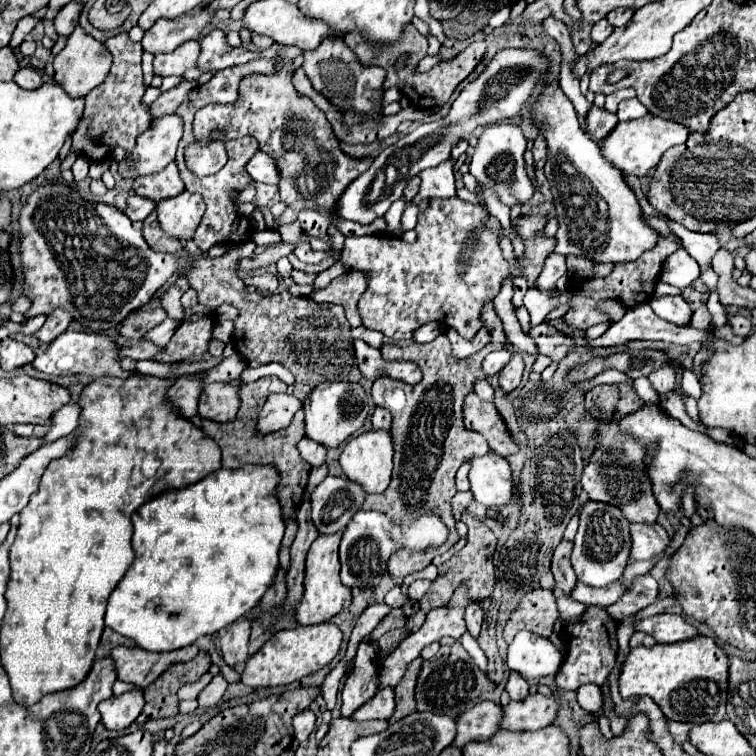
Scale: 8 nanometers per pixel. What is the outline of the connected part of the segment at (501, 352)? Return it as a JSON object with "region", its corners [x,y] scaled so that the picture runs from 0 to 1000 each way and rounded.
{"region":[[[659,462],[640,475],[638,488],[640,488],[643,496],[656,496],[672,478],[675,478],[675,464],[672,462]]]}

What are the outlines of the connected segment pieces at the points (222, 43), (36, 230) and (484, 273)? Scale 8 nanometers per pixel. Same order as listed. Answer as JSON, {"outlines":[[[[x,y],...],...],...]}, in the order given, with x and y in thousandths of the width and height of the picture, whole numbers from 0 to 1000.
{"outlines":[[[[283,38],[280,44],[275,44],[267,54],[267,67],[265,67],[265,75],[259,81],[259,89],[265,94],[294,94],[294,91],[302,91],[312,83],[328,83],[328,81],[336,81],[336,78],[365,75],[368,67],[376,62],[368,57],[362,57],[353,65],[344,67],[331,67],[331,65],[323,65],[323,62],[304,62],[299,57],[299,46],[288,38]]],[[[61,242],[61,245],[53,245],[48,247],[32,266],[29,276],[26,276],[26,287],[24,287],[24,295],[26,295],[26,340],[29,340],[29,372],[32,372],[32,393],[37,393],[42,398],[40,409],[32,414],[32,425],[34,427],[37,422],[48,419],[48,417],[63,417],[69,414],[71,409],[87,409],[87,411],[95,411],[98,422],[111,430],[111,435],[119,435],[124,440],[132,440],[132,438],[143,438],[143,435],[151,435],[156,433],[167,419],[169,414],[180,411],[185,403],[190,403],[196,396],[201,396],[201,390],[233,361],[233,356],[243,356],[243,345],[241,343],[233,343],[230,337],[225,335],[204,335],[196,321],[190,319],[188,308],[180,306],[172,295],[169,287],[164,287],[164,282],[148,271],[140,271],[140,269],[119,269],[114,263],[106,263],[87,242]]],[[[606,261],[569,263],[566,276],[553,284],[552,296],[550,321],[537,321],[530,315],[500,308],[481,311],[481,313],[460,313],[455,319],[455,332],[450,340],[450,345],[458,348],[466,358],[487,361],[487,382],[476,393],[476,401],[474,401],[479,427],[487,435],[505,438],[508,446],[519,451],[542,451],[545,440],[569,425],[582,425],[590,433],[603,435],[614,448],[624,448],[638,433],[635,409],[640,398],[651,398],[669,369],[683,369],[688,364],[693,366],[696,353],[701,353],[701,369],[696,369],[698,380],[709,380],[709,369],[717,358],[717,351],[735,327],[735,313],[722,313],[717,308],[722,298],[720,284],[677,290],[677,298],[685,306],[685,313],[690,313],[693,319],[693,340],[685,343],[685,351],[672,348],[664,340],[664,329],[659,324],[659,308],[643,300],[643,276],[635,269],[619,269]]]]}

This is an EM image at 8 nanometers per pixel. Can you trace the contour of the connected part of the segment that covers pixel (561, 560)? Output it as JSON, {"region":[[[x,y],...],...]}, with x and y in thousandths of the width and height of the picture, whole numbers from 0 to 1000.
{"region":[[[743,716],[735,729],[733,729],[733,737],[730,737],[730,761],[733,761],[733,790],[743,790],[743,787],[754,787],[759,774],[762,774],[762,761],[759,761],[759,753],[754,747],[754,726],[757,726],[757,718],[754,716]]]}

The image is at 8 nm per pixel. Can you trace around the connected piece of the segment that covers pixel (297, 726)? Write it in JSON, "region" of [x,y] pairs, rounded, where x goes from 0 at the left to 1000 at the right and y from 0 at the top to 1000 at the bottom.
{"region":[[[405,938],[405,940],[399,940],[399,943],[394,943],[392,948],[389,948],[389,975],[399,983],[399,980],[405,980],[407,975],[410,975],[410,970],[415,967],[415,956],[418,956],[418,946],[410,940],[410,938]]]}

